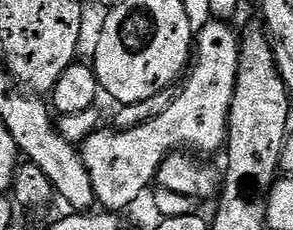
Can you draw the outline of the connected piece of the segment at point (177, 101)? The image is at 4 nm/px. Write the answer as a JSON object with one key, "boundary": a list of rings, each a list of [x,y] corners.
{"boundary":[[[210,22],[214,23],[197,28],[196,54],[184,79],[186,88],[175,94],[172,105],[168,105],[160,117],[149,119],[147,123],[127,131],[99,129],[80,144],[82,161],[90,175],[99,208],[110,213],[122,213],[125,207],[132,206],[145,193],[146,186],[148,191],[155,182],[160,165],[172,154],[185,149],[206,156],[225,148],[232,93],[238,76],[240,35],[229,27],[229,22]]]}

